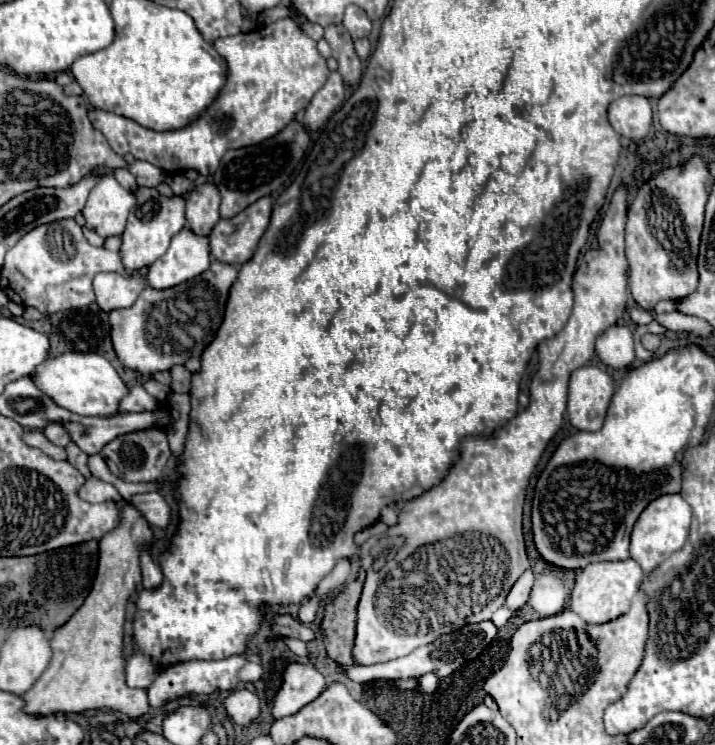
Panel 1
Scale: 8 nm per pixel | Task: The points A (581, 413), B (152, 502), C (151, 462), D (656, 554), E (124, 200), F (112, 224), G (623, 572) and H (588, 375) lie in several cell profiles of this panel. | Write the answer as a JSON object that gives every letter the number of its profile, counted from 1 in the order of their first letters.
{"A":1,"B":2,"C":3,"D":4,"E":5,"F":5,"G":6,"H":1}

